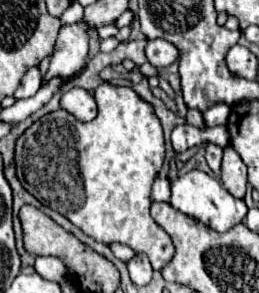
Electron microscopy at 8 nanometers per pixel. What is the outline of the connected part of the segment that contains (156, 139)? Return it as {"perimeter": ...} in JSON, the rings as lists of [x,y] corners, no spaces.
{"perimeter":[[[102,83],[94,97],[98,103],[98,117],[90,123],[82,123],[68,111],[58,109],[26,129],[16,143],[16,175],[30,195],[34,195],[42,205],[60,211],[60,215],[80,227],[88,237],[106,245],[122,243],[136,253],[146,253],[152,267],[158,271],[174,255],[170,235],[150,217],[152,183],[164,163],[164,137],[160,121],[152,107],[130,87]]]}

